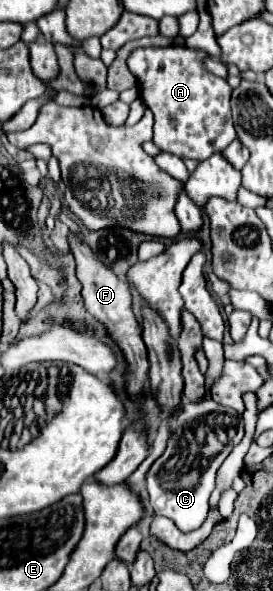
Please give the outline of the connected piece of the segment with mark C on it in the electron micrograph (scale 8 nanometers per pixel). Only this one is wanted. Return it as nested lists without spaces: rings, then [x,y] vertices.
[[[185,401],[165,453],[147,471],[147,489],[155,515],[173,519],[181,531],[197,529],[205,521],[209,509],[209,497],[215,489],[215,473],[241,439],[243,419],[237,411],[221,407],[215,401]]]

